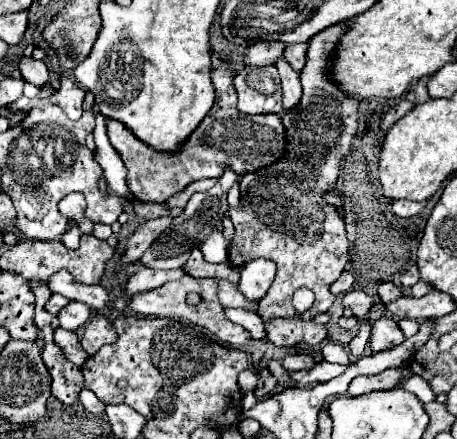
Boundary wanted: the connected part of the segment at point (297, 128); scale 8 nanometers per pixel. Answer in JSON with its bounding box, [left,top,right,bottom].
[228,20,360,320]

